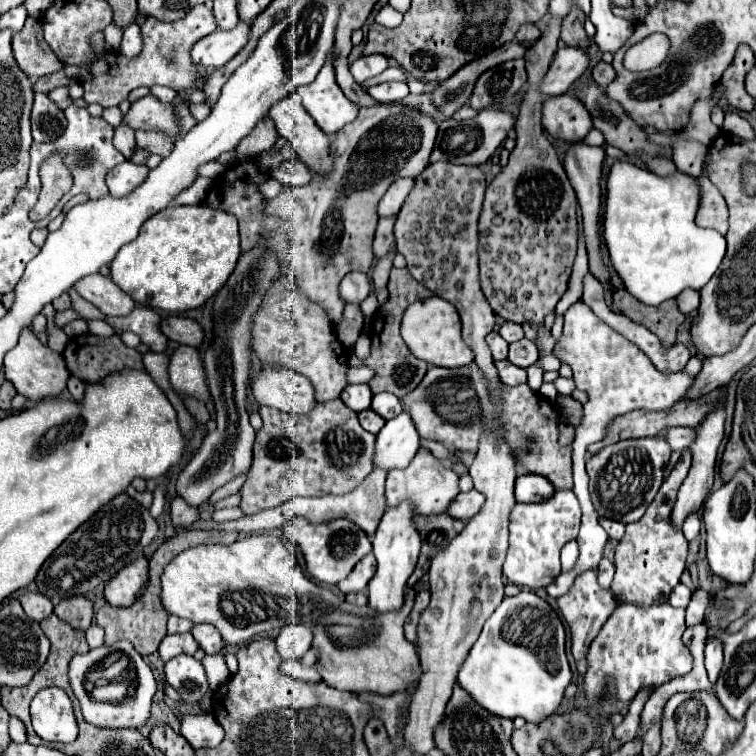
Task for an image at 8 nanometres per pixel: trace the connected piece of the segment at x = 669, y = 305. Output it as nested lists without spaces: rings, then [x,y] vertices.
[[[627,290],[613,292],[613,310],[619,310],[633,322],[647,326],[665,348],[675,344],[677,328],[685,322],[685,314],[679,312],[675,300],[663,302],[661,306],[645,306],[637,302]]]

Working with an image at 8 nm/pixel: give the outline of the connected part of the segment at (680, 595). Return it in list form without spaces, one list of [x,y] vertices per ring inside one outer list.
[[[677,584],[673,588],[673,594],[669,596],[669,604],[675,608],[687,608],[691,602],[691,596],[693,596],[693,592],[685,584]]]

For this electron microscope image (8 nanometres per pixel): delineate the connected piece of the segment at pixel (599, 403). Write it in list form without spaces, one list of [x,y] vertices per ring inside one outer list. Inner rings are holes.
[[[583,300],[575,302],[565,312],[563,336],[561,336],[559,346],[553,352],[559,360],[567,362],[573,368],[573,380],[575,380],[577,390],[583,390],[589,394],[589,400],[583,406],[583,420],[577,426],[573,440],[573,480],[575,480],[573,492],[579,500],[581,510],[583,510],[577,536],[579,560],[571,572],[561,574],[547,588],[551,598],[559,598],[561,594],[565,594],[565,590],[569,590],[575,574],[579,574],[581,570],[597,570],[599,560],[603,558],[603,552],[605,552],[605,546],[609,540],[607,532],[599,524],[599,516],[597,516],[597,512],[591,504],[591,496],[589,496],[589,486],[587,486],[589,478],[585,472],[587,446],[603,440],[607,436],[609,424],[617,416],[623,416],[623,414],[633,412],[637,408],[667,410],[669,406],[673,406],[673,402],[681,400],[687,394],[687,390],[695,382],[695,376],[691,376],[687,372],[677,372],[677,374],[667,374],[667,376],[661,374],[651,364],[651,360],[645,354],[641,354],[641,350],[637,350],[637,346],[633,346],[633,342],[623,338],[619,332],[609,328],[605,322],[601,322]]]

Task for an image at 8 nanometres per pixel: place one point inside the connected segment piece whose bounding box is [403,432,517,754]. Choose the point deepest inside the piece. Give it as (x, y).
(466, 587)

